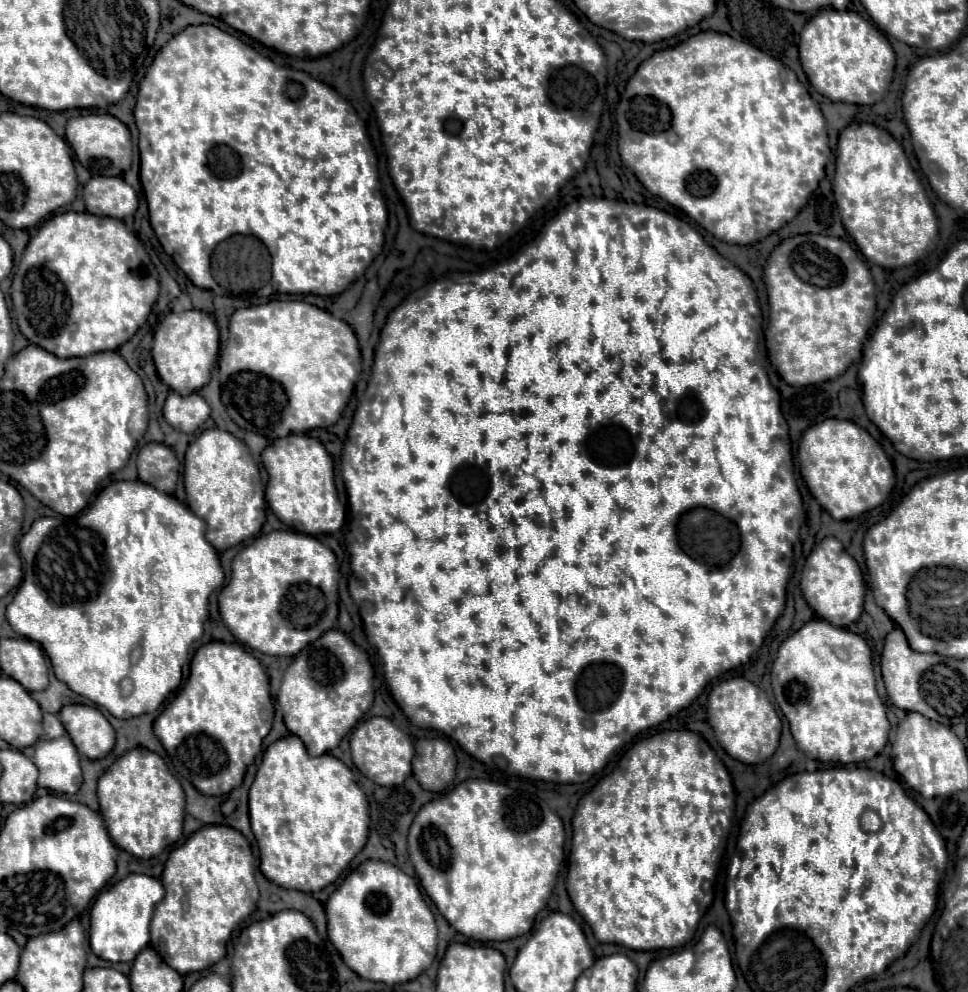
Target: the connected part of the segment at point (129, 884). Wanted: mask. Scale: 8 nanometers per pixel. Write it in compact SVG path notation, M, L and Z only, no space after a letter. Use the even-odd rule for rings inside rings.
M131 873L107 891L99 893L91 907L91 951L111 963L133 961L139 951L149 945L149 923L155 905L165 897L165 887L159 879L149 875Z

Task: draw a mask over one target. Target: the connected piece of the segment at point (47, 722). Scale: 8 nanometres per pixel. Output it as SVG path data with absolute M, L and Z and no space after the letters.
M43 713L43 731L45 731L45 739L57 739L65 735L63 723L53 713Z

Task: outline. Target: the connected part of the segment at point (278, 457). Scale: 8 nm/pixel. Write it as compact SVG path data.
M293 433L275 439L261 453L269 473L265 499L269 509L293 531L307 535L335 533L344 524L348 498L340 470L340 461L330 456L319 439Z

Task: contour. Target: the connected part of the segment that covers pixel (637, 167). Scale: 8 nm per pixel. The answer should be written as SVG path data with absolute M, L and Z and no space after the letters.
M701 31L693 37L689 37L687 41L679 43L677 47L657 51L649 59L645 59L625 85L625 91L617 105L617 125L619 125L621 161L637 175L637 179L643 183L643 187L647 191L651 191L653 195L659 195L667 203L683 209L693 221L697 221L717 239L731 243L731 245L749 245L753 241L761 241L769 233L773 233L773 231L781 229L785 223L789 223L807 203L809 195L817 189L819 181L825 175L827 159L831 155L827 129L825 129L825 117L823 117L819 105L811 99L807 89L803 87L803 83L797 79L797 75L787 65L783 65L781 61L763 53L755 45L737 41L731 35L717 33L717 31Z

